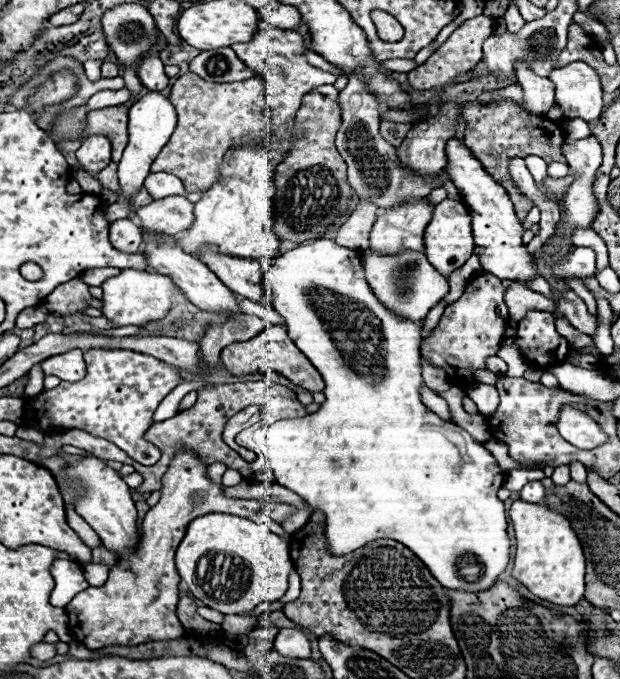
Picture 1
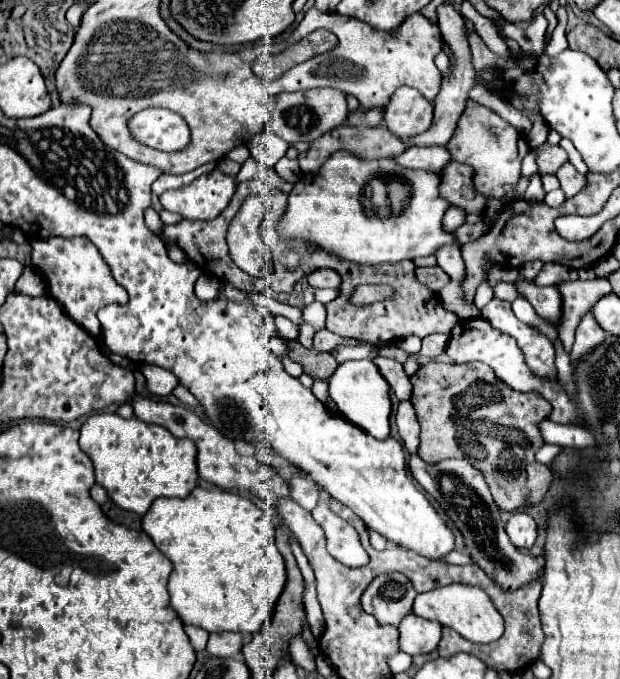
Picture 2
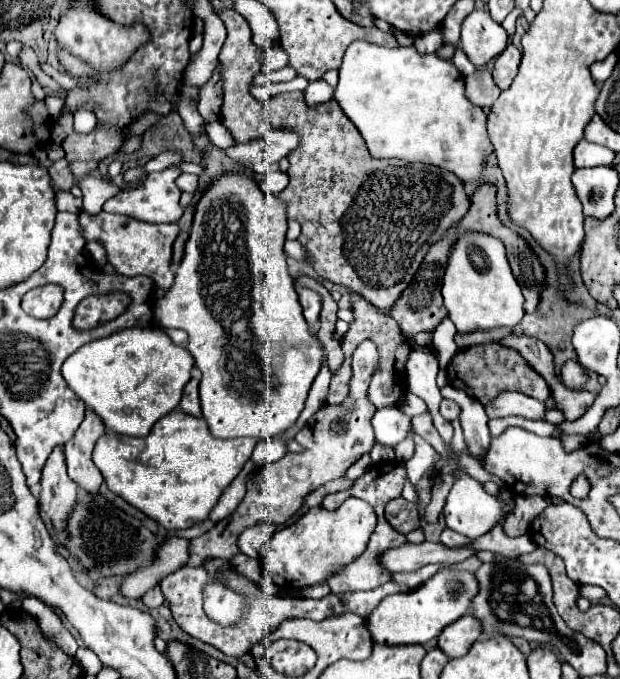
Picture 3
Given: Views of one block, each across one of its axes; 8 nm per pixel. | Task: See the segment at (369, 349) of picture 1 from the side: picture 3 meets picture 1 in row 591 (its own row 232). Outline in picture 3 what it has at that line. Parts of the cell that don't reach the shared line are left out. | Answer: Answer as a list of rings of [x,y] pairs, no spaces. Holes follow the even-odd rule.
[[[464,232],[452,246],[442,284],[444,306],[458,334],[496,326],[514,328],[524,316],[524,296],[510,270],[504,244],[484,232]]]

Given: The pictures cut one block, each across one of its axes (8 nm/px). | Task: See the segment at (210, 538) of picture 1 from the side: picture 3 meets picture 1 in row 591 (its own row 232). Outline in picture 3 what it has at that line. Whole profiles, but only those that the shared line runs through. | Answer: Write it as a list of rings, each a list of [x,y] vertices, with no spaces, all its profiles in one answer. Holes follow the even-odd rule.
[[[238,166],[238,170],[228,170],[228,172],[220,174],[218,178],[214,178],[210,182],[210,186],[202,192],[202,196],[196,204],[192,230],[190,230],[190,236],[188,236],[186,246],[184,246],[184,258],[182,258],[182,262],[180,262],[176,274],[174,274],[172,288],[166,292],[166,296],[162,300],[156,300],[156,304],[154,304],[154,320],[160,326],[182,328],[182,330],[188,332],[188,352],[194,356],[194,362],[202,372],[202,380],[200,380],[202,414],[204,414],[204,420],[210,426],[210,432],[216,438],[238,438],[238,436],[254,436],[254,438],[262,438],[262,440],[276,438],[280,432],[284,432],[286,428],[290,428],[298,420],[300,412],[304,410],[308,390],[310,390],[310,386],[312,386],[312,382],[314,382],[314,378],[316,378],[316,374],[322,366],[324,352],[320,348],[320,342],[308,330],[308,324],[302,316],[302,306],[300,306],[296,290],[294,290],[294,278],[290,276],[288,266],[286,266],[286,254],[284,254],[286,230],[288,230],[286,202],[280,200],[278,196],[272,198],[264,190],[260,190],[260,184],[250,170]]]

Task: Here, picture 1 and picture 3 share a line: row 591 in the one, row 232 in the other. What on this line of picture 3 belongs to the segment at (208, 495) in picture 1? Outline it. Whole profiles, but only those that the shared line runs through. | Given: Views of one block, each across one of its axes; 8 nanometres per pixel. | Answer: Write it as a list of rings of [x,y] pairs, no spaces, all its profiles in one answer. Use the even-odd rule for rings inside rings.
[[[80,212],[80,226],[86,240],[102,240],[106,248],[106,258],[118,274],[144,274],[150,276],[162,290],[168,290],[168,286],[172,284],[172,274],[168,266],[172,256],[172,242],[178,236],[178,224],[142,224],[134,218],[108,212],[100,212],[94,218],[84,218],[84,212]]]

